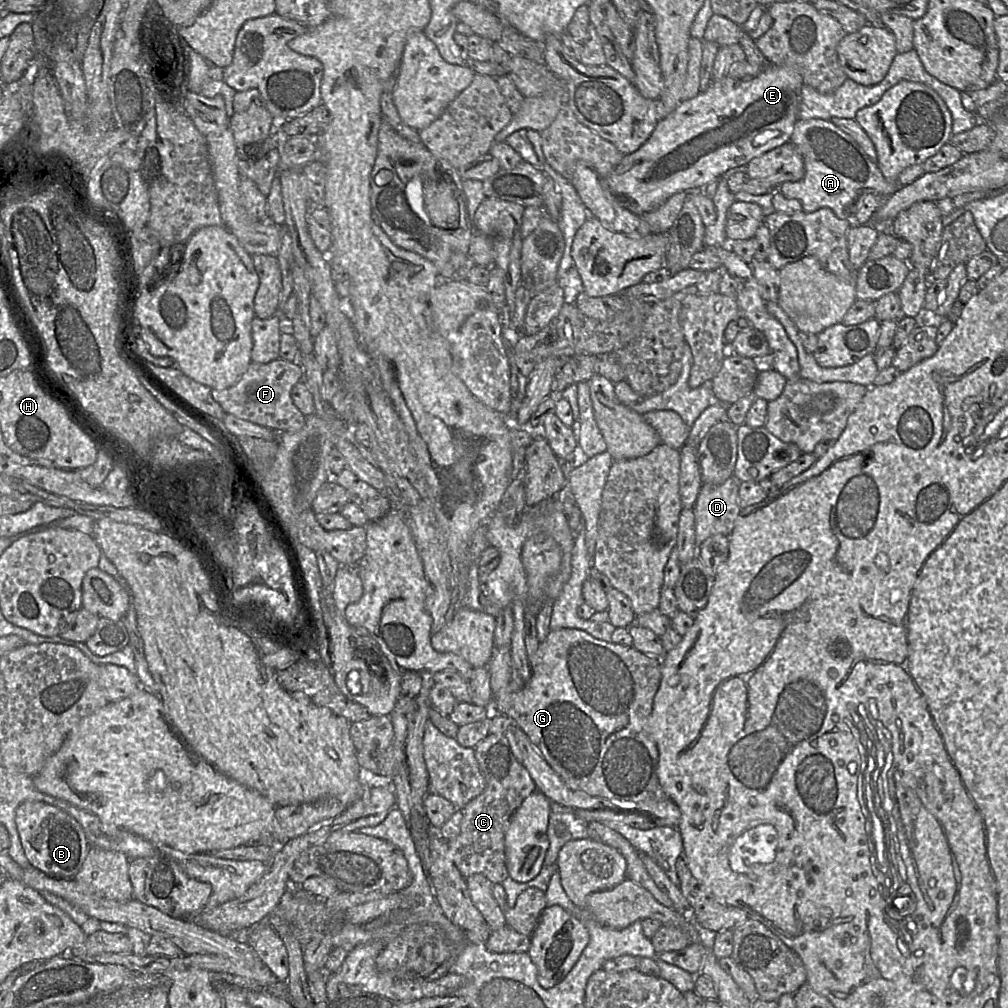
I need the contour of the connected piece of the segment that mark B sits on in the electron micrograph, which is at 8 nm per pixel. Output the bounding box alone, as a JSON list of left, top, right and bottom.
[15,801,91,879]

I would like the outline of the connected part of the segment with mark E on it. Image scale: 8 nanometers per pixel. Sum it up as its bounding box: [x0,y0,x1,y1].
[605,60,804,214]

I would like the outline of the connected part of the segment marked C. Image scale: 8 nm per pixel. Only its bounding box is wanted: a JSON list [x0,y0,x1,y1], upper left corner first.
[448,733,537,884]

